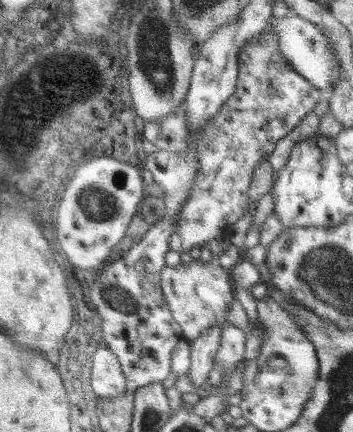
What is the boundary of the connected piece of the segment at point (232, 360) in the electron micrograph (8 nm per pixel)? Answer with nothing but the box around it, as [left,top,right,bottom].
[207,326,245,386]

